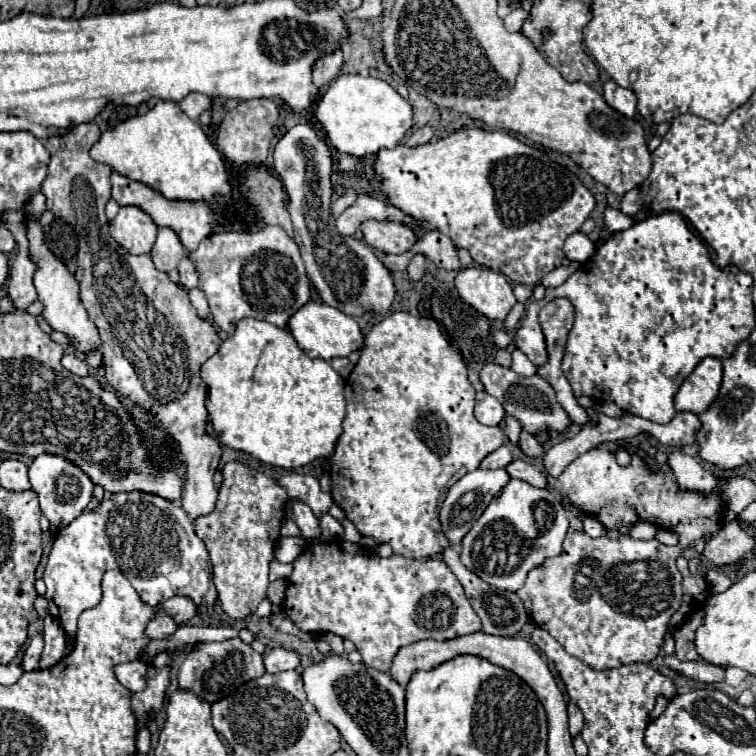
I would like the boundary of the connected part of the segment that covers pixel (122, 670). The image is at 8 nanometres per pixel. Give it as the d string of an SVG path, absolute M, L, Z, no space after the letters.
M135 660L127 664L119 664L115 668L115 676L131 692L141 692L145 690L145 684L147 684L147 662Z

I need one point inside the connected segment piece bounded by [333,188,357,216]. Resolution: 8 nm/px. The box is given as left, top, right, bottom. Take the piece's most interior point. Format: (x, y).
(342, 201)

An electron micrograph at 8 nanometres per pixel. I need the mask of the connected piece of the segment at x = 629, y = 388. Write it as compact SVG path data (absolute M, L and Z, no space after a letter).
M663 212L663 214L657 214L657 216L651 216L647 220L641 220L641 222L635 222L631 228L623 230L623 232L615 232L607 238L607 242L603 242L595 254L589 258L589 268L579 268L575 274L569 276L567 282L563 282L561 286L557 288L547 288L545 292L545 298L543 300L531 300L529 308L527 308L527 314L525 314L525 320L521 320L517 332L515 332L515 346L519 350L523 350L531 362L535 362L537 366L542 366L547 361L546 356L546 344L545 337L542 332L539 320L537 320L537 314L539 310L551 302L553 298L559 298L559 296L565 296L573 302L575 306L575 324L569 332L569 340L567 340L567 346L565 346L565 356L563 356L563 372L573 388L573 394L579 398L579 396L589 396L589 398L595 398L597 402L605 402L605 400L611 400L615 402L621 410L627 410L635 416L641 416L645 420L651 420L651 422L657 422L657 424L667 424L675 414L675 406L673 406L673 396L677 394L679 386L683 384L683 380L689 376L689 372L693 372L693 368L707 356L713 356L713 358L725 358L725 356L731 356L737 348L737 344L741 340L747 340L749 338L749 332L753 332L755 328L755 306L753 306L753 298L751 298L751 292L753 292L753 278L745 272L739 272L739 274L731 274L731 272L725 272L721 268L717 268L713 262L711 262L711 256L709 256L709 250L705 246L705 242L693 234L685 222L685 218L677 212Z

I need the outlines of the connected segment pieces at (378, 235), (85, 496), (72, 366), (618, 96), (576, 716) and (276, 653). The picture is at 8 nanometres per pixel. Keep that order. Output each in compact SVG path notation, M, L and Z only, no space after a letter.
M365 220L361 224L361 232L369 246L373 246L375 250L387 252L387 254L407 252L417 242L417 236L409 226L395 224L395 222Z
M47 452L33 458L33 464L29 466L29 482L31 488L39 494L41 510L51 522L51 532L59 532L69 522L73 522L87 508L93 496L93 482L89 480L89 476L85 476L85 472L81 472L81 468L77 468L77 464L65 460L63 456L53 456Z
M65 354L61 364L63 364L63 368L67 368L69 372L73 372L77 376L87 376L89 374L87 362L81 356L77 356L77 354Z
M607 80L603 86L603 98L605 102L615 108L617 112L633 118L635 110L637 110L637 96L633 90L629 88L621 88L619 84L615 84L613 80Z
M569 704L567 712L569 712L569 732L571 732L571 736L577 736L583 728L583 714L575 704Z
M273 648L273 650L269 650L269 654L265 654L265 670L271 674L295 670L299 666L301 666L301 656L295 650Z

